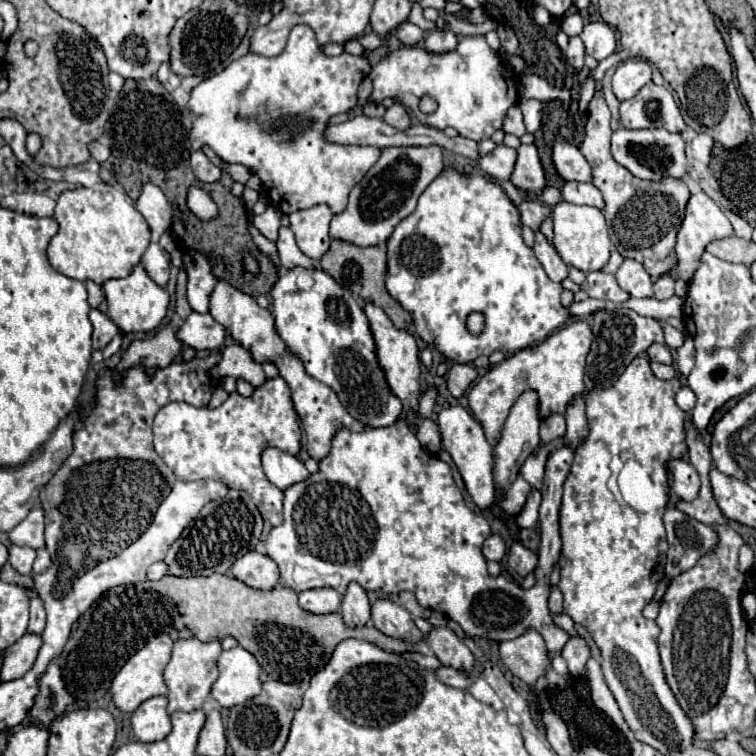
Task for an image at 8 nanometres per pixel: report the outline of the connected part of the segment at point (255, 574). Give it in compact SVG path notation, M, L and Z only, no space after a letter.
M249 551L237 559L229 573L253 589L273 589L279 581L275 561L257 551Z

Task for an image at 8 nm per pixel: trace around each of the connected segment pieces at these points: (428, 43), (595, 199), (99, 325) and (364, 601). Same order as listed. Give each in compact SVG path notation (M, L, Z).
M435 29L425 37L425 49L435 51L435 53L445 53L449 49L455 49L455 45L457 45L457 35L449 29L445 31Z
M571 181L561 189L561 193L563 193L565 201L575 203L575 205L589 205L589 207L597 207L597 209L605 207L603 195L593 183L575 183L575 181Z
M91 309L89 319L93 323L93 337L91 337L93 339L93 349L95 351L105 349L107 343L119 333L117 325L105 313L101 313L99 309Z
M349 583L341 601L341 617L349 627L363 627L371 619L371 607L365 589L359 583Z

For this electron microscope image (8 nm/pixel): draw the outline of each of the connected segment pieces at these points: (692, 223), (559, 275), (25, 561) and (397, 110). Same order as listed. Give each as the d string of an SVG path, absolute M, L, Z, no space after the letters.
M703 191L693 193L689 197L689 201L687 201L685 217L683 217L681 229L677 233L677 247L675 247L675 251L677 251L677 259L679 259L679 263L677 263L679 279L685 279L685 281L691 279L691 275L697 269L699 257L701 257L701 253L703 253L707 243L711 243L713 239L729 237L729 235L733 235L733 227L731 227L729 219L723 215L723 211L719 209L719 205L711 197L707 197Z
M541 231L535 233L533 251L535 251L535 257L543 265L543 269L545 269L545 273L547 273L549 279L561 283L567 277L567 265L561 261L561 257L557 255L557 251L547 243L547 239L543 237Z
M17 545L11 547L11 565L21 577L31 577L33 575L33 571L31 571L33 559L35 559L35 551L33 549L17 547Z
M399 103L391 105L391 107L385 111L383 119L385 119L385 123L389 123L389 125L395 127L395 129L407 129L407 127L411 125L411 117L409 117L407 109L405 109L403 105L399 105Z

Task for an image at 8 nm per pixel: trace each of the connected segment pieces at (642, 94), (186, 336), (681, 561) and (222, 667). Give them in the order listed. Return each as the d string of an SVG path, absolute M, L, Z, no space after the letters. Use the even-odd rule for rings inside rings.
M647 83L635 97L621 101L619 115L627 129L663 127L673 133L681 133L685 129L685 121L673 95L655 83Z
M191 313L183 325L177 331L177 339L183 343L183 347L191 349L219 349L225 341L225 329L217 325L217 321L207 313Z
M675 507L665 509L663 523L669 543L665 563L665 575L669 579L673 579L677 573L683 573L685 569L691 569L701 553L707 553L713 549L713 545L717 545L717 533L713 533L709 525L691 519Z
M243 647L223 651L217 661L217 669L219 679L213 683L211 695L217 699L221 707L229 709L261 693L261 681L259 681L261 667L257 665L255 657Z

